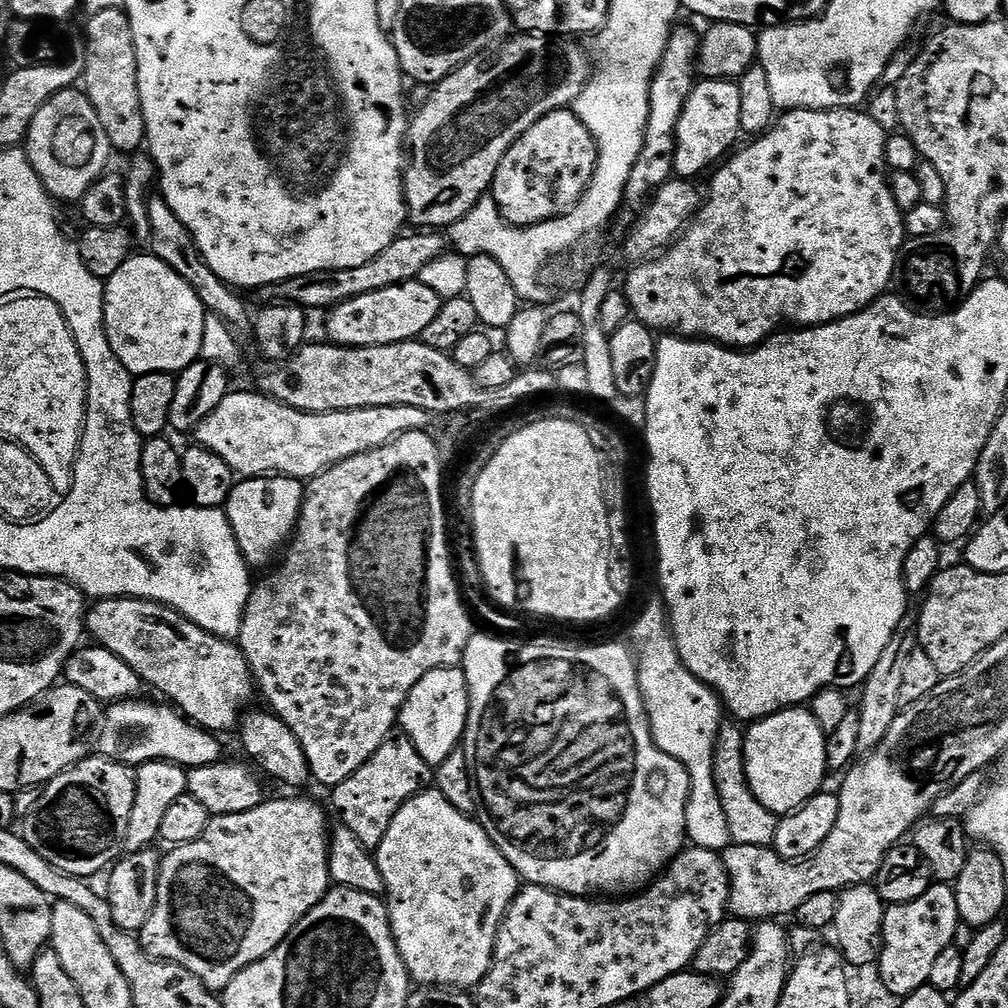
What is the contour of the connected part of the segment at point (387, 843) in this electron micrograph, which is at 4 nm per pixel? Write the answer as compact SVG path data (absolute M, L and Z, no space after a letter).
M425 790L411 796L394 814L386 838L374 850L382 870L392 937L409 977L420 986L472 990L486 978L492 965L496 935L522 881L494 846L479 820L450 803L441 792Z

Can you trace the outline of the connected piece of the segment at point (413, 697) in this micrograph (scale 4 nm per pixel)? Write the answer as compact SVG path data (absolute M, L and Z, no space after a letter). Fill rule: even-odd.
M463 667L435 668L410 690L400 711L398 728L409 742L422 754L422 758L433 766L446 762L450 754L461 747L468 721L468 683Z

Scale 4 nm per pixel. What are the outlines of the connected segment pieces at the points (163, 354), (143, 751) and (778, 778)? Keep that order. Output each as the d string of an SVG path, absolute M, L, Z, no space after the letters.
M151 254L129 256L104 286L106 338L118 354L118 362L133 377L155 372L179 374L201 359L205 315L203 302L190 290L186 278Z
M144 698L117 700L107 705L104 722L98 733L99 755L108 756L129 766L149 764L151 760L169 760L179 764L181 768L197 768L207 764L215 764L221 759L220 744L213 733L189 722L175 707L159 708L156 704L147 704Z
M807 707L786 708L782 712L767 716L764 720L755 721L749 728L743 733L745 774L749 790L767 811L775 814L794 812L825 787L824 775L829 775L830 772L826 762L828 737Z

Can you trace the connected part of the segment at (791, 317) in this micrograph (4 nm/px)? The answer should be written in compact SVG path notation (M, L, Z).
M856 106L824 111L802 108L785 111L763 135L757 135L751 141L753 144L746 145L744 149L741 147L735 154L729 155L711 173L712 185L708 192L706 188L706 199L675 243L655 258L649 258L633 267L636 269L622 285L623 294L632 308L632 316L660 334L707 340L733 350L751 350L785 326L832 324L835 320L845 320L847 316L861 312L883 297L889 291L888 283L891 280L893 283L897 275L896 259L900 256L906 239L905 213L901 212L898 202L894 202L890 176L886 171L885 141L885 125L879 124L868 111Z

